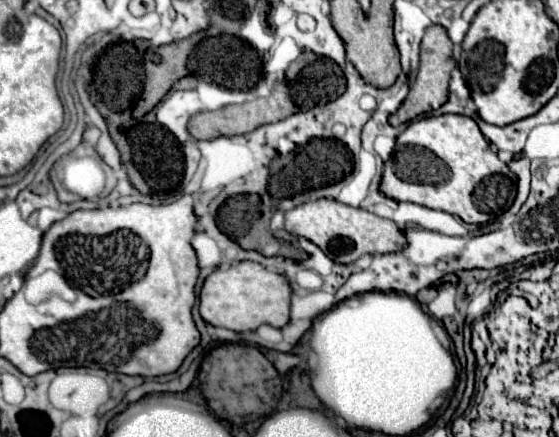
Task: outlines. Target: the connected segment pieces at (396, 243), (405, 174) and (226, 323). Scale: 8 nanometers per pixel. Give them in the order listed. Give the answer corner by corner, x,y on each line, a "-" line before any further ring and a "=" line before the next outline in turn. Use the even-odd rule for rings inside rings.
329,198
317,199
313,203
303,203
287,211
285,229
291,235
299,235
313,241
335,263
353,263
365,253
381,255
381,253
403,251
407,247
405,235
399,231
399,227
391,219
383,219
365,209
355,209
=
440,107
419,116
397,137
395,153
385,163
381,191
395,201
411,201
457,215
465,223
495,221
517,197
517,175
491,151
471,117
442,114
447,113
441,113
=
241,261
215,269
205,279
199,299
201,317
215,327
225,327
231,331
255,331
263,323
269,323
277,329
289,323
291,285
283,275
273,273
253,261

